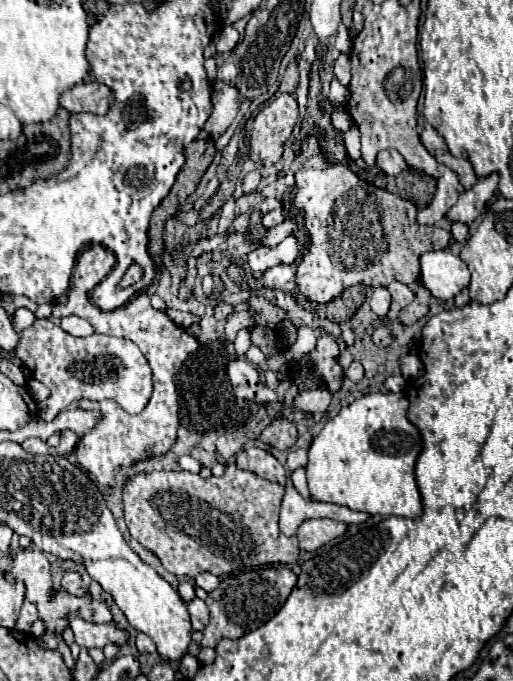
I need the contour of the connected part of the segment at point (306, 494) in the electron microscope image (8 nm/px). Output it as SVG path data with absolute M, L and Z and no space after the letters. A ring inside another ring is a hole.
M297 468L297 470L291 474L291 480L294 487L299 492L299 494L302 495L303 498L311 498L306 479L305 468Z

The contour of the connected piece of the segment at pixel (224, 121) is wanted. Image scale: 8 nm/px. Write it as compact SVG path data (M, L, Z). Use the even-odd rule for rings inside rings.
M221 80L213 82L213 114L205 124L205 132L211 136L221 136L229 124L235 120L241 106L241 94L235 86L229 86Z

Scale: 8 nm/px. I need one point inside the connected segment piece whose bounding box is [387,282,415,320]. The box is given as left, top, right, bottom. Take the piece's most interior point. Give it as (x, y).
(400, 295)

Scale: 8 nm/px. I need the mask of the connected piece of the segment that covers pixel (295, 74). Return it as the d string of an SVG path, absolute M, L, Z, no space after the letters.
M291 62L281 78L281 84L279 84L279 90L277 92L295 92L299 84L299 70L297 70L297 62Z

